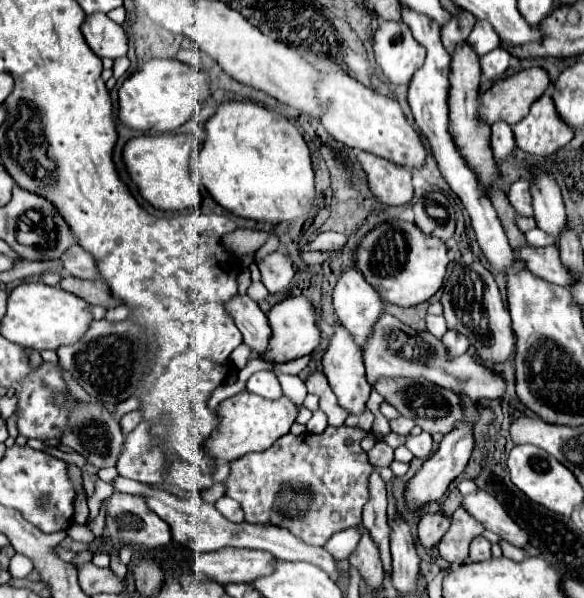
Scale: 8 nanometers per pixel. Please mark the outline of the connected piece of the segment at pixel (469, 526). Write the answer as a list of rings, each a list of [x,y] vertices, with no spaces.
[[[457,508],[451,514],[451,526],[447,534],[437,544],[441,558],[449,564],[459,564],[461,560],[469,558],[469,544],[483,530],[483,524],[479,524],[465,508]]]

